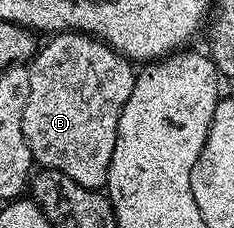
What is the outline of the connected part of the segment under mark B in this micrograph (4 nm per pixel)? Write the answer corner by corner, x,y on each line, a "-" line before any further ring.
66,32
50,37
48,41
49,43
46,46
44,43
28,63
29,75
31,76
31,96
27,96
27,104
23,108
23,136
27,140
30,152
33,153
33,161
38,167
63,172
63,176
71,176
71,180
75,180
75,184
83,184
83,188
88,190
101,190
105,186
105,181
109,175
111,156
115,152
119,116
131,96
131,88
135,88
137,74
135,73
134,63
118,54
116,50
111,49
106,42
100,42
91,34

